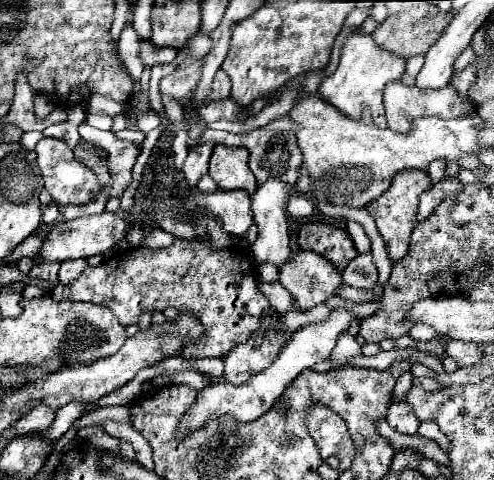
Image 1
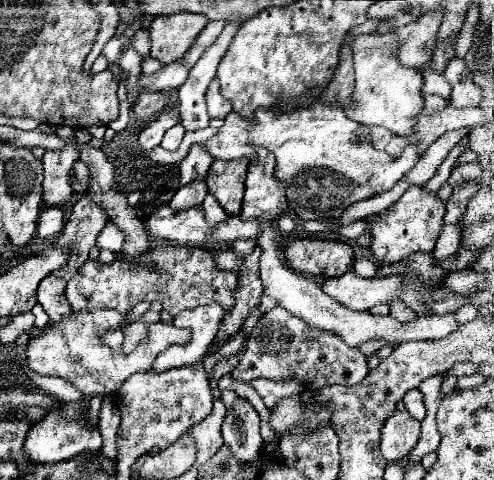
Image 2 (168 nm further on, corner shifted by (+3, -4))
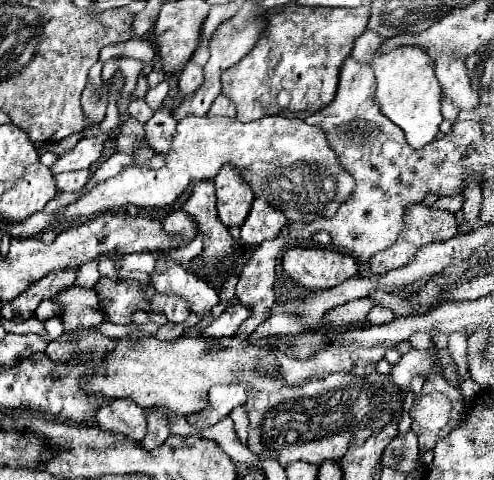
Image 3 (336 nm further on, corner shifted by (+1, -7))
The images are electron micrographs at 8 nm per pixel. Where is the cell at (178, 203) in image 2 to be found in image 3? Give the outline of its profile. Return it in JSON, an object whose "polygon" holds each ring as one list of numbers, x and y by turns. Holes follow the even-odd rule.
{"polygon":[[182,210,168,214,164,218,164,222,162,222,162,230,166,234,182,236,182,244,180,246,186,246,186,244,190,244,196,238,196,226,194,226,194,222]]}

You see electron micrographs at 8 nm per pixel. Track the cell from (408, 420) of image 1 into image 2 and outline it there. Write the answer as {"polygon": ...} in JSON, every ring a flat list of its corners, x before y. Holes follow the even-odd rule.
{"polygon":[[394,411,394,415,382,427,382,455,388,461,396,461,416,445,420,435,420,421,408,411]]}

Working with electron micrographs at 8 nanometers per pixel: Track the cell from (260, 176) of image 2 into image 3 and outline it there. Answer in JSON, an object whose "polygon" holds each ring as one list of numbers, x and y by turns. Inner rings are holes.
{"polygon":[[256,198,246,222,240,228,240,238,246,246,258,246,264,240,276,238,286,224,288,224,288,220,280,210,272,208,268,202]]}

